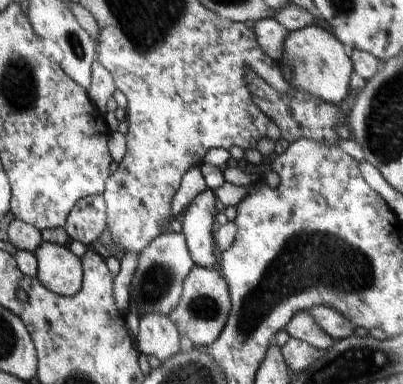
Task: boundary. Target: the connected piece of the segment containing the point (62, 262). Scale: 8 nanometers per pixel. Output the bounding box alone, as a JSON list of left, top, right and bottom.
[34,242,83,296]

